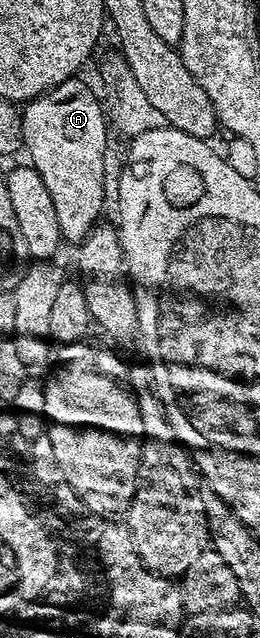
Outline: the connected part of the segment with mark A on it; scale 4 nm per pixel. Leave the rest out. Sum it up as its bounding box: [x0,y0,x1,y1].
[21,79,109,243]

